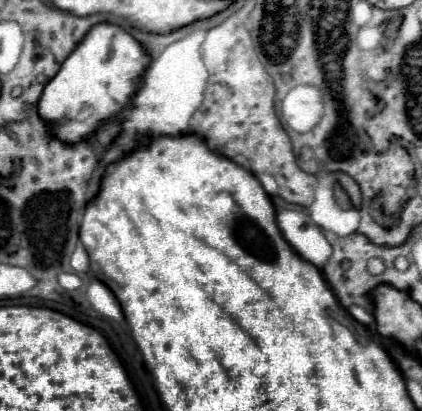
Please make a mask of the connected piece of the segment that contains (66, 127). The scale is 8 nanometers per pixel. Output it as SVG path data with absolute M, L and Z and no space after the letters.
M98 24L64 60L60 72L46 84L38 102L38 114L62 142L90 138L98 126L130 104L150 64L146 50L130 34L112 24Z

